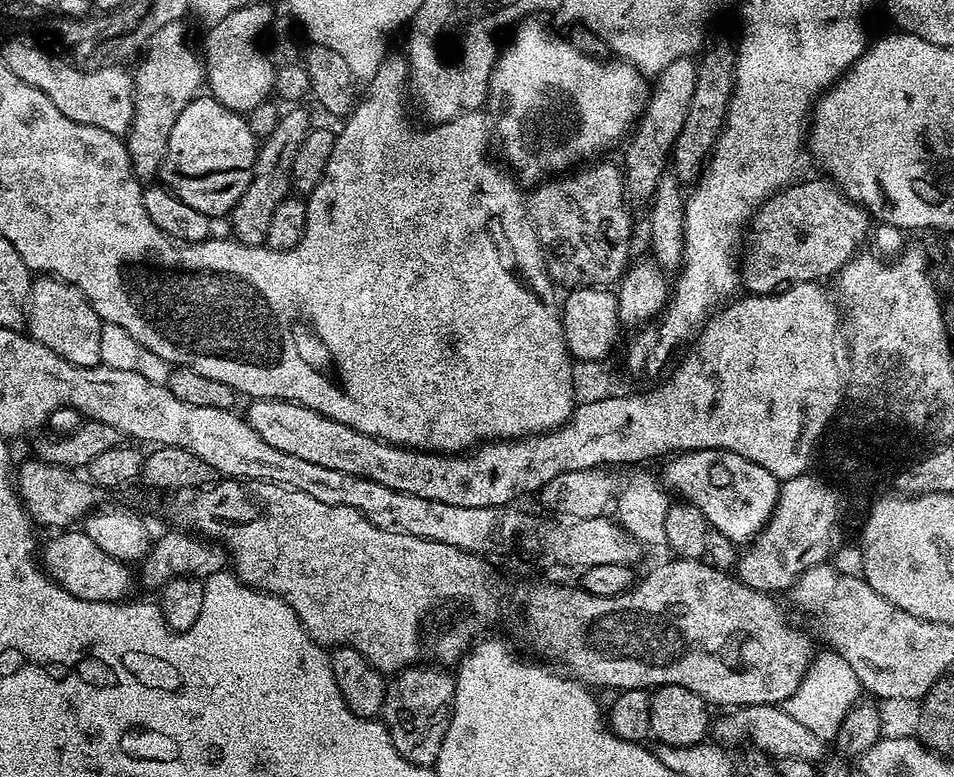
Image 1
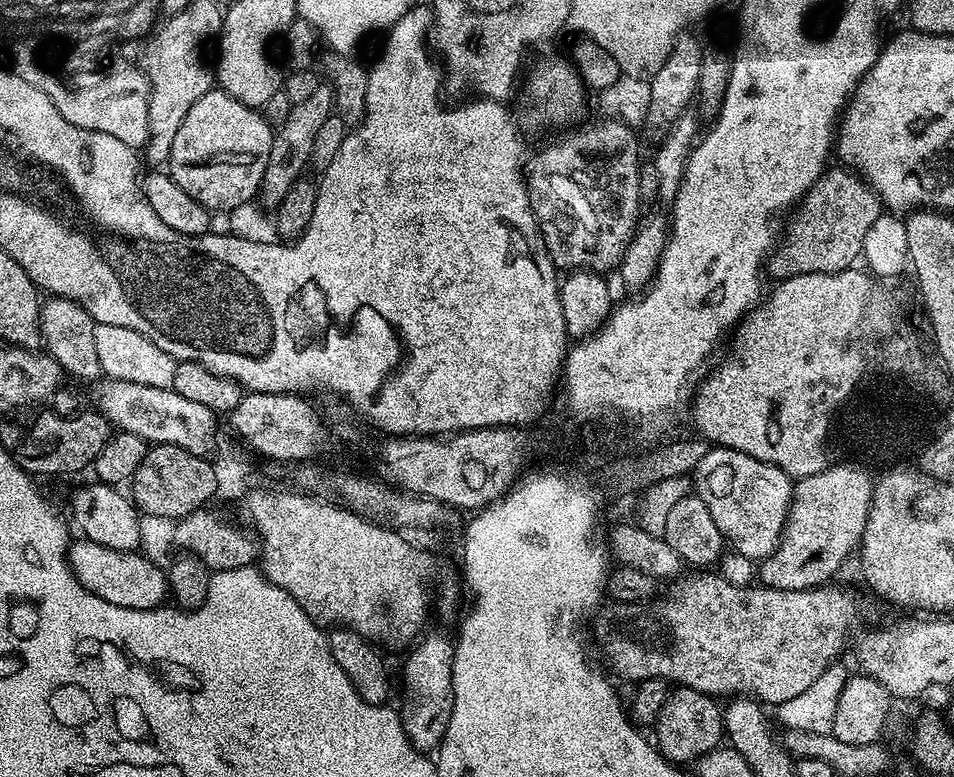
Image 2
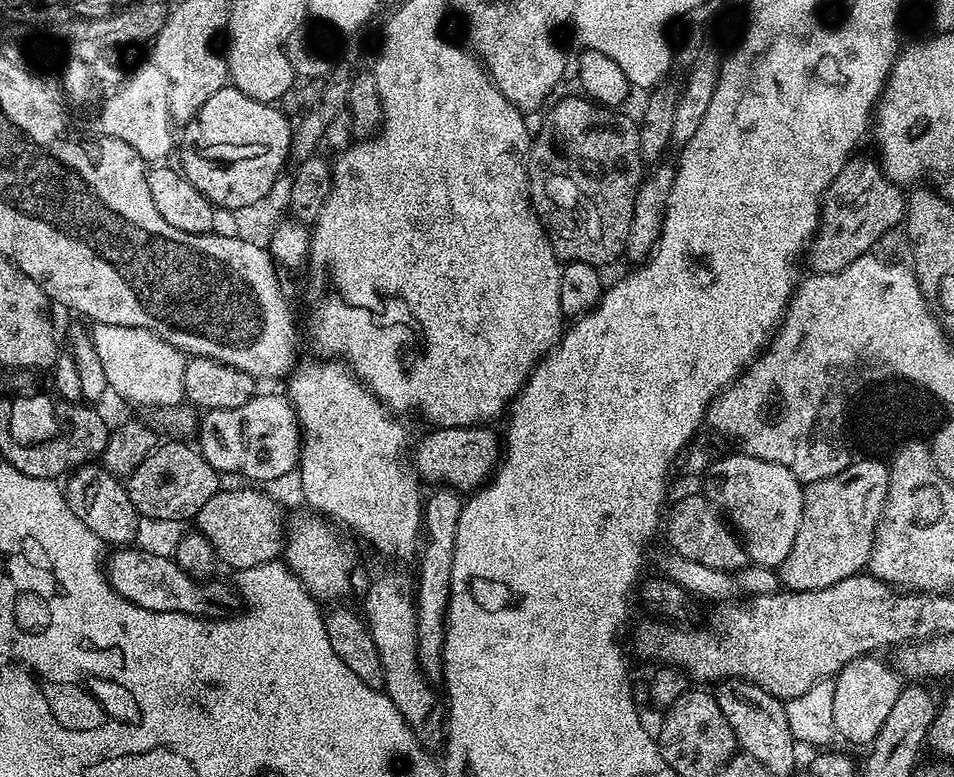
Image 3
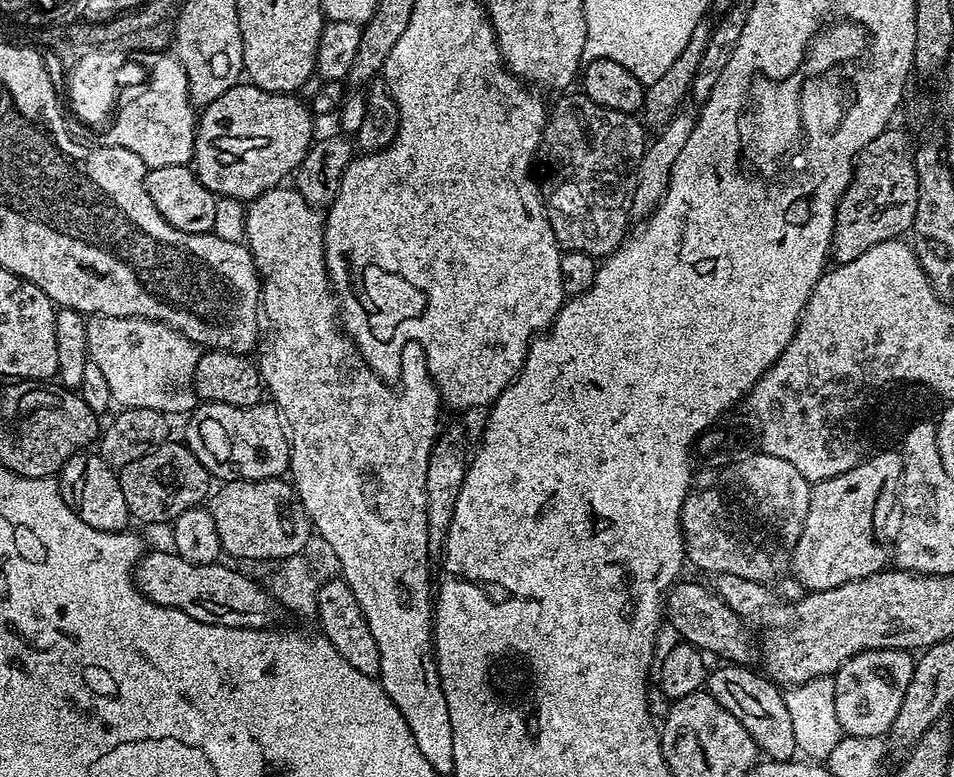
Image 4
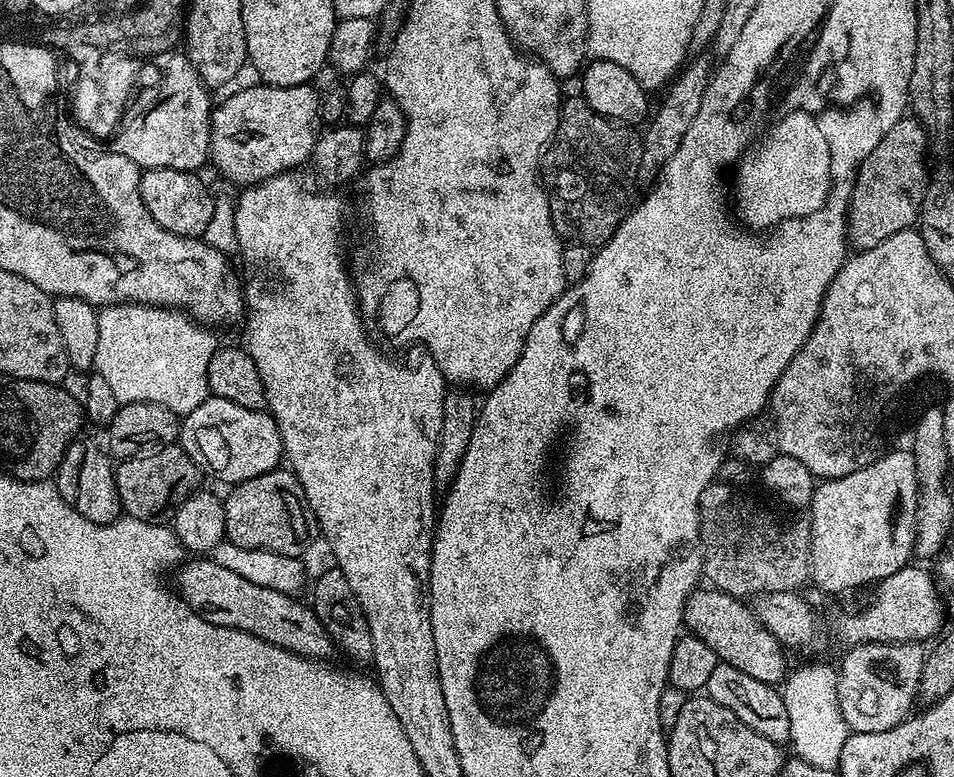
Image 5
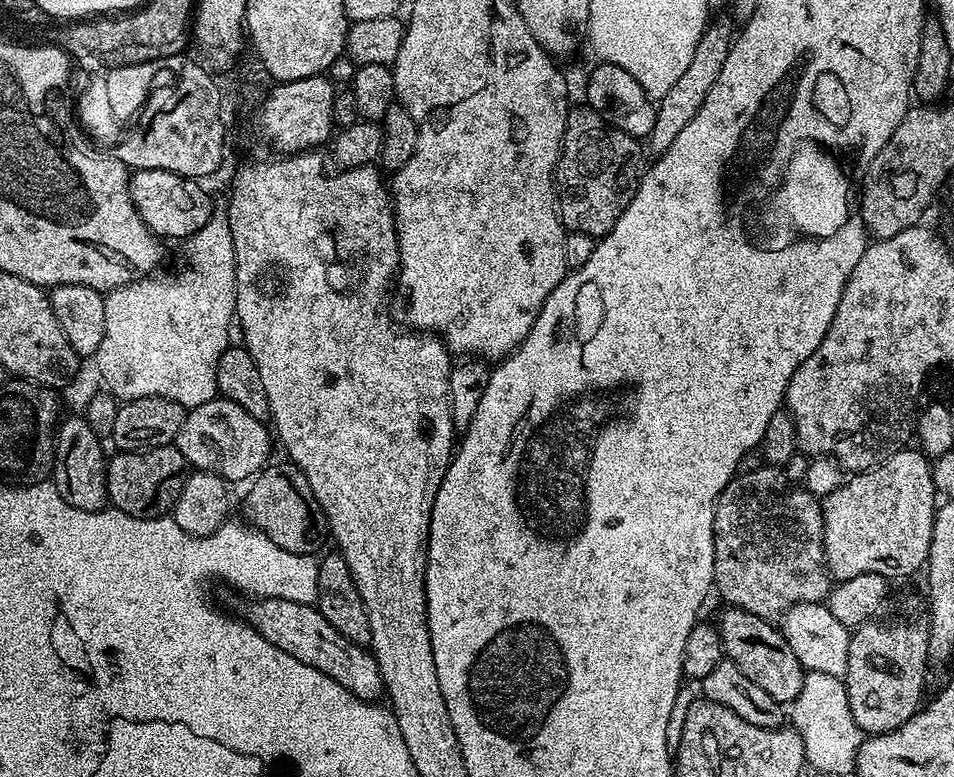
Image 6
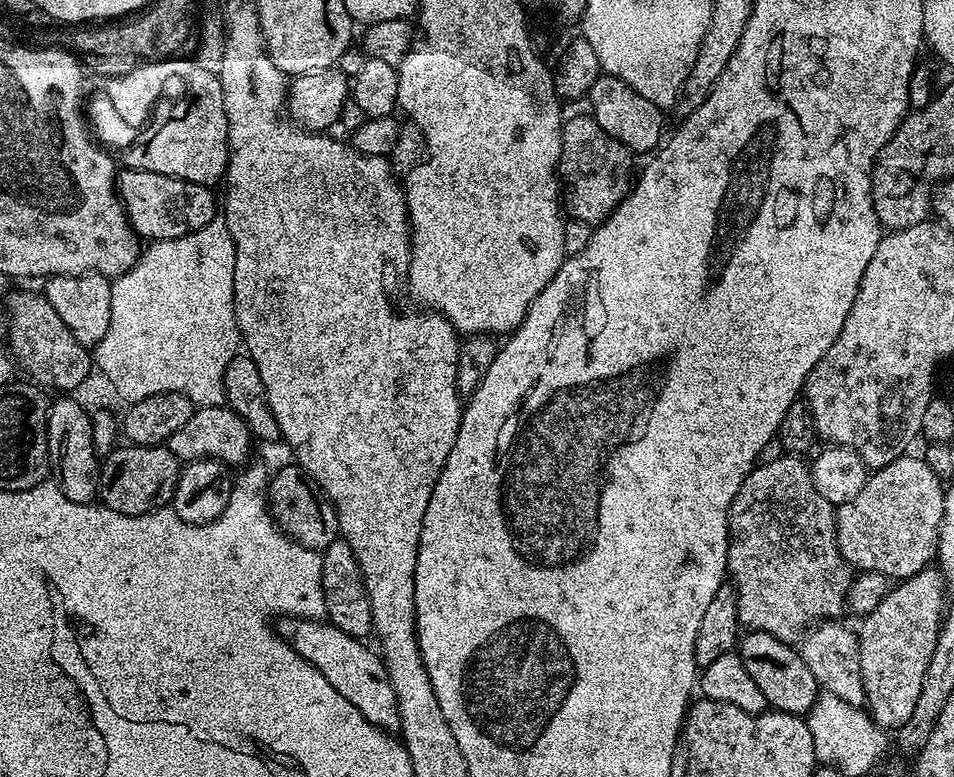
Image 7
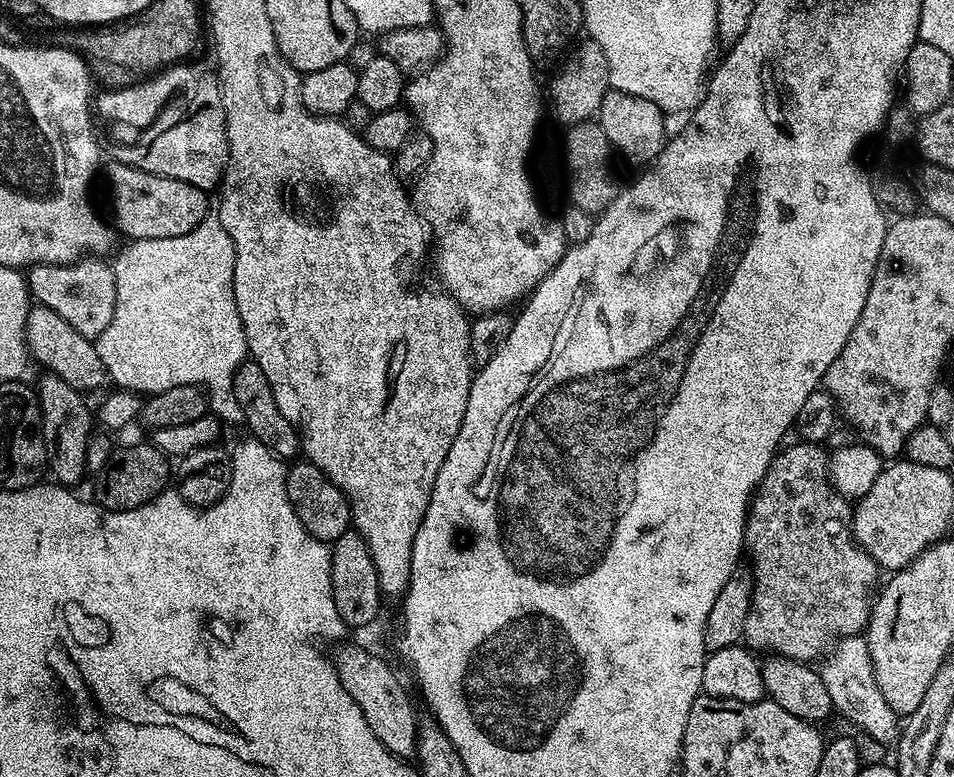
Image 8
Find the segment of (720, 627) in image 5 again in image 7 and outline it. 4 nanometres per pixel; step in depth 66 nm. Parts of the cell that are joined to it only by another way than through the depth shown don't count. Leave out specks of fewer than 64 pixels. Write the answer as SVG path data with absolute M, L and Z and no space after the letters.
M748 630L739 637L738 655L746 666L746 674L750 674L758 690L762 690L769 709L804 716L814 706L816 697L821 695L822 689L814 674L810 674L810 666L806 666L799 651L787 640L774 638L774 634Z

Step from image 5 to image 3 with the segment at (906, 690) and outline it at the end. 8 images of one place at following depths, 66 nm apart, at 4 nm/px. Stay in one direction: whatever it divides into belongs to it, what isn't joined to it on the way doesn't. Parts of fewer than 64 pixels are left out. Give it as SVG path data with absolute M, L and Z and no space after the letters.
M876 654L860 656L852 660L834 677L834 726L835 735L852 744L871 745L876 739L882 722L890 714L902 687L902 676L891 663Z

